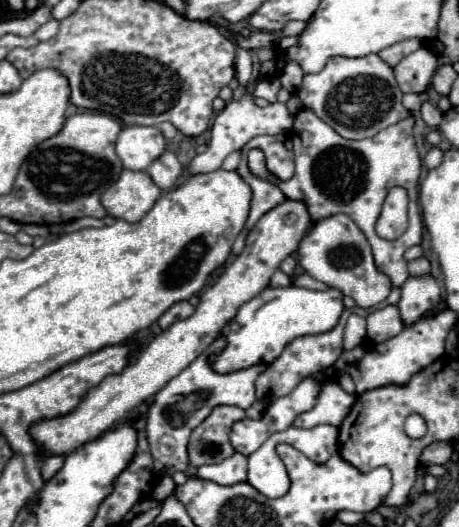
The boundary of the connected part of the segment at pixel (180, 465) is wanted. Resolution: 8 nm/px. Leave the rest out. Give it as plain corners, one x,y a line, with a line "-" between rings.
224,336
216,338
188,368
184,368
176,378
172,378
158,394
148,402
148,420
146,420
146,438
150,444
150,454
154,458
154,472
162,476
172,476
174,472
188,470
188,452
186,444
190,432
212,412
214,406
240,406
248,408
256,402
256,378
266,370
266,364
254,364
246,370
236,370
228,374
218,374
210,366
210,356
220,354
226,348

